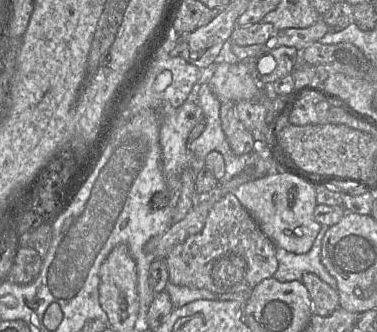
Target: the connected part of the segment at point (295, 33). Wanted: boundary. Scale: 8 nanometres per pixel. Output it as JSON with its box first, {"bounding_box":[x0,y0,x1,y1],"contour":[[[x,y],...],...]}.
{"bounding_box":[262,19,330,52],"contour":[[[321,19],[307,28],[287,28],[275,30],[267,42],[262,45],[262,52],[286,46],[301,51],[319,40],[329,32],[330,27]]]}

